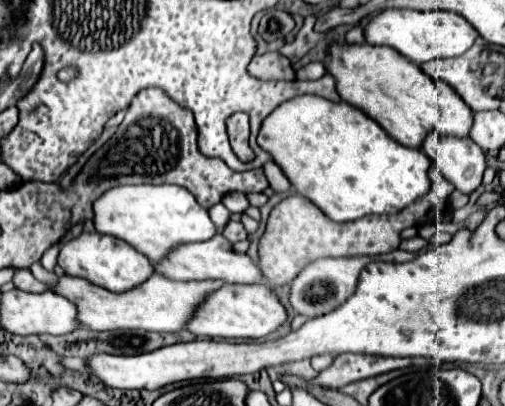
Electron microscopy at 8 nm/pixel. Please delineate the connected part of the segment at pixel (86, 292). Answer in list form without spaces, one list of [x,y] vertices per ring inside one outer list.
[[[159,273],[151,275],[145,283],[123,291],[113,293],[99,285],[89,283],[81,277],[61,275],[57,285],[49,287],[57,295],[69,299],[77,307],[77,321],[81,327],[91,331],[117,331],[117,329],[145,329],[145,331],[181,331],[193,315],[193,309],[203,301],[205,293],[219,289],[223,281],[207,279],[207,281],[173,281]]]

